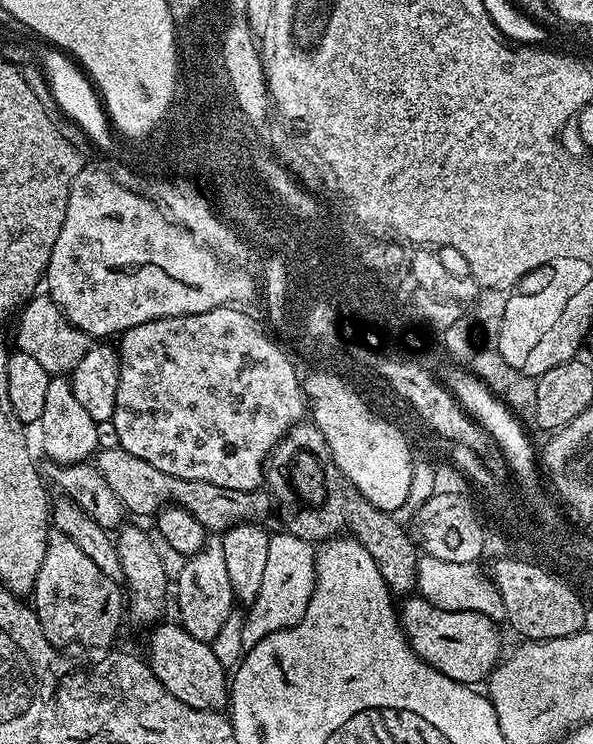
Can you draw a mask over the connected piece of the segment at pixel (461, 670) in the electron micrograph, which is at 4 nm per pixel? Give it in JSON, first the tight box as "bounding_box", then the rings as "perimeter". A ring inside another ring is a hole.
{"bounding_box":[398,594,500,686],"perimeter":[[[412,594],[399,609],[398,615],[408,644],[434,670],[446,674],[465,686],[475,685],[491,676],[492,669],[500,663],[500,632],[497,621],[486,618],[481,612],[462,610],[451,612],[435,608],[419,594]]]}

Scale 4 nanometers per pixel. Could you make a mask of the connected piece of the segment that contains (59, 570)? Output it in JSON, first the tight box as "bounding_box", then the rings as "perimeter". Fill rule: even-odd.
{"bounding_box":[30,534,126,650],"perimeter":[[[61,534],[49,535],[46,558],[42,558],[42,570],[38,570],[30,604],[44,637],[61,650],[75,640],[80,644],[93,644],[99,650],[107,649],[120,628],[120,619],[126,616],[126,596],[121,585],[106,578],[77,543]]]}

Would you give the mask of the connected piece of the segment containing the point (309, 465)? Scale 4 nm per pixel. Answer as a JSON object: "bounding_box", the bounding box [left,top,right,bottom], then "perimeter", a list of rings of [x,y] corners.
{"bounding_box":[266,422,421,594],"perimeter":[[[301,422],[295,424],[287,436],[276,445],[266,465],[266,491],[272,498],[275,515],[280,515],[283,531],[294,534],[303,540],[323,542],[333,536],[347,533],[353,536],[366,550],[370,550],[370,558],[380,568],[382,578],[387,582],[388,589],[393,594],[412,594],[417,591],[416,563],[420,561],[421,553],[415,539],[391,516],[391,511],[376,508],[367,495],[361,494],[349,484],[348,480],[338,470],[334,458],[330,454],[330,446],[315,424]]]}

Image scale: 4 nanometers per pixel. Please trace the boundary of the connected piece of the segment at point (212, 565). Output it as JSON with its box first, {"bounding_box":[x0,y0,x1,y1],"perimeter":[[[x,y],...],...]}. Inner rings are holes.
{"bounding_box":[174,534,234,642],"perimeter":[[[212,534],[205,539],[202,550],[185,559],[182,574],[174,578],[174,604],[178,623],[194,638],[211,642],[226,626],[226,618],[234,610],[234,597],[230,586],[230,574],[226,574],[226,554],[222,550],[222,539]]]}

